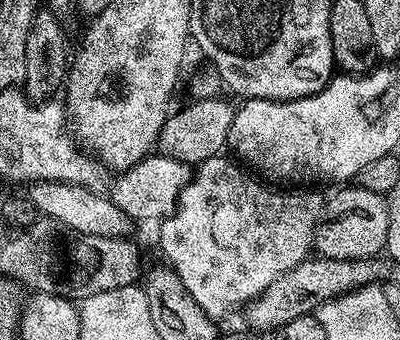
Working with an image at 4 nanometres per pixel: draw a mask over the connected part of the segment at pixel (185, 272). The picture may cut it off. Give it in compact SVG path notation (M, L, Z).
M224 154L211 156L195 165L175 210L158 224L163 259L169 268L176 271L190 298L213 318L221 318L235 308L243 309L248 301L262 294L270 282L309 259L316 227L322 223L326 203L325 193L300 192L304 190L279 192L276 189L279 187L269 186L263 179L245 171L235 159L227 160L226 157Z

